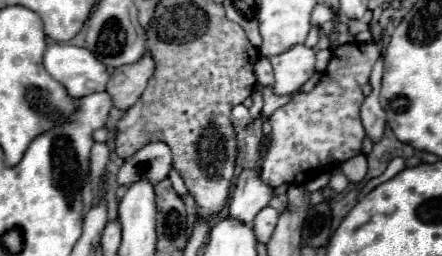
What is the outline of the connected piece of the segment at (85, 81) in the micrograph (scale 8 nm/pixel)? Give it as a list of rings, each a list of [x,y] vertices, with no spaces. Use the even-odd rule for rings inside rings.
[[[50,44],[44,54],[44,68],[66,86],[72,98],[104,90],[110,78],[106,66],[88,48],[72,44]]]

